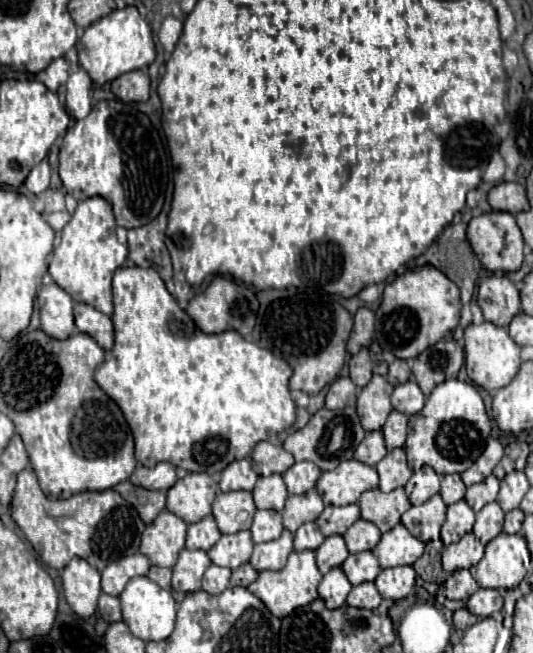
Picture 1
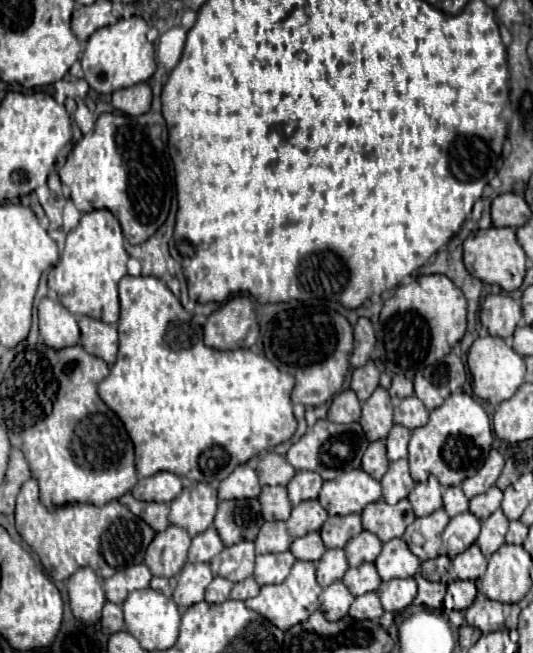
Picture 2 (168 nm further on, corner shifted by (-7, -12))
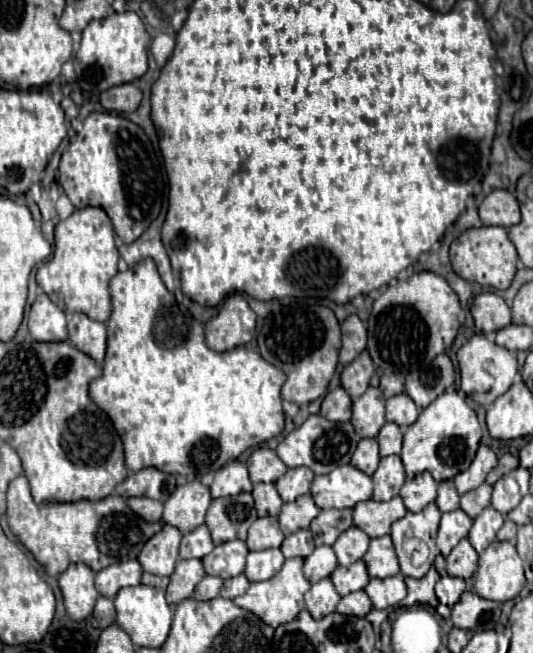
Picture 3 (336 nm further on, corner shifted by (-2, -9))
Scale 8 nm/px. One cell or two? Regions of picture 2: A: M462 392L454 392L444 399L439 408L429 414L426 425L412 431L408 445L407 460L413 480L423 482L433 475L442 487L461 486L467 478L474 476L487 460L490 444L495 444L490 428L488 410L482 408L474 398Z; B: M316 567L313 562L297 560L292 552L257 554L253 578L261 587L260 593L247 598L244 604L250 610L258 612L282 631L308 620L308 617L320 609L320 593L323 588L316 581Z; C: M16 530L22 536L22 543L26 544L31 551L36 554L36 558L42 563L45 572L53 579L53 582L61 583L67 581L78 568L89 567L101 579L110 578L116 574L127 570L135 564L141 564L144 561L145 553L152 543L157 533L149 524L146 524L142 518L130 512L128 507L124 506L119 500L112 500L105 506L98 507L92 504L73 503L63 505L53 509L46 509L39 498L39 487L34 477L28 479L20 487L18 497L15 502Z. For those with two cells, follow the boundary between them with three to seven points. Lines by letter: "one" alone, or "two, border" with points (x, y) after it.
A: one
B: two, border (296, 558), (287, 576), (282, 581), (265, 584), (261, 587)
C: one

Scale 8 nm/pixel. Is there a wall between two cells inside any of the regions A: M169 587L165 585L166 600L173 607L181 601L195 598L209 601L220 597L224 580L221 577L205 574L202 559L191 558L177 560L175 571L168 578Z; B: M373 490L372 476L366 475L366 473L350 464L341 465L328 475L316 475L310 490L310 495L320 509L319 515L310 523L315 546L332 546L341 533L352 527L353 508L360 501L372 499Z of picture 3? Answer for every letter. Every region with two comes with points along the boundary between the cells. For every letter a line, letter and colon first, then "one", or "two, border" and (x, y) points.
A: two, border (206, 576), (194, 587), (194, 597)
B: two, border (320, 510), (331, 507), (349, 508), (351, 510)

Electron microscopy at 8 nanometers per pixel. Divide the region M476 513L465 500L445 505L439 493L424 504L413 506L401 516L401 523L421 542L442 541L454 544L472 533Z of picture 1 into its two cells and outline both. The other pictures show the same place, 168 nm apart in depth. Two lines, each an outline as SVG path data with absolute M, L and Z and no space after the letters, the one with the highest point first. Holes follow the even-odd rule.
M439 493L424 504L413 506L401 516L401 523L421 542L440 541L442 525L445 523L448 505Z
M465 500L448 505L445 523L442 525L440 541L443 545L454 544L465 534L472 533L476 513Z

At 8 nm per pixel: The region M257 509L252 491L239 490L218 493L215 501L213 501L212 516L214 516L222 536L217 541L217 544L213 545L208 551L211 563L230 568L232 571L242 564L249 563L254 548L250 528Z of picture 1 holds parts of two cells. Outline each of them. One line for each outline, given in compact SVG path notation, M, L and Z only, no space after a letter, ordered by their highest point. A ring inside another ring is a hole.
M252 491L219 492L212 505L212 516L222 534L250 531L256 514Z
M242 530L233 534L222 534L217 544L208 551L211 563L235 570L249 563L254 548L251 531Z

